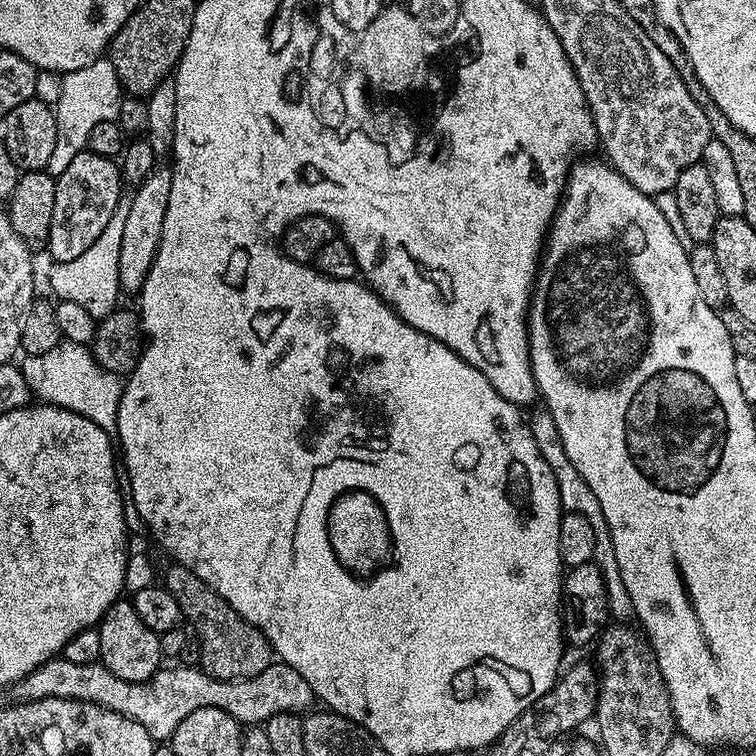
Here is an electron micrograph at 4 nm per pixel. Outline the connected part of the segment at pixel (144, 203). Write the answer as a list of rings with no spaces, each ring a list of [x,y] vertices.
[[[157,166],[141,184],[135,185],[132,201],[127,201],[130,215],[126,217],[126,227],[122,229],[122,254],[118,263],[118,282],[125,293],[139,293],[140,288],[146,282],[146,274],[150,274],[150,266],[154,266],[154,258],[158,254],[158,242],[162,242],[162,222],[166,219],[166,206],[170,202],[170,182],[172,181],[172,169],[168,166]]]

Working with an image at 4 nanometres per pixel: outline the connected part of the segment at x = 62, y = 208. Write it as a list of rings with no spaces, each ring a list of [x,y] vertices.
[[[85,150],[79,152],[74,158],[74,162],[70,162],[70,166],[66,166],[66,170],[62,170],[62,174],[56,177],[54,218],[50,218],[50,230],[46,241],[46,247],[54,262],[70,262],[81,257],[89,246],[94,246],[98,234],[102,234],[102,230],[106,230],[106,222],[110,222],[114,210],[121,207],[120,188],[122,189],[122,168],[113,157],[102,157]]]

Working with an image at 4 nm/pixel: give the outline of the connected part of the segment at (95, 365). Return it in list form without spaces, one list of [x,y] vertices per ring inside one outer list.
[[[61,339],[54,350],[46,350],[41,356],[25,355],[19,365],[25,376],[26,386],[37,401],[53,404],[66,410],[74,410],[90,422],[109,430],[115,429],[118,422],[118,404],[124,393],[124,380],[121,373],[104,368],[96,360],[87,344]]]

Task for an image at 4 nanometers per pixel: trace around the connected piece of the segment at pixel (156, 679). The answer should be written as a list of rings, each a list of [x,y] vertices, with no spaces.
[[[62,658],[48,660],[38,670],[15,685],[14,692],[20,700],[41,700],[42,698],[70,698],[71,700],[89,700],[103,708],[114,710],[126,718],[134,718],[152,736],[153,741],[167,741],[174,734],[178,722],[189,716],[194,710],[217,708],[226,710],[235,720],[244,726],[260,726],[274,714],[283,712],[303,713],[311,709],[314,697],[306,678],[290,666],[274,662],[262,674],[245,680],[219,680],[207,674],[199,667],[168,668],[161,667],[146,682],[122,682],[106,670],[104,665],[66,662]]]

